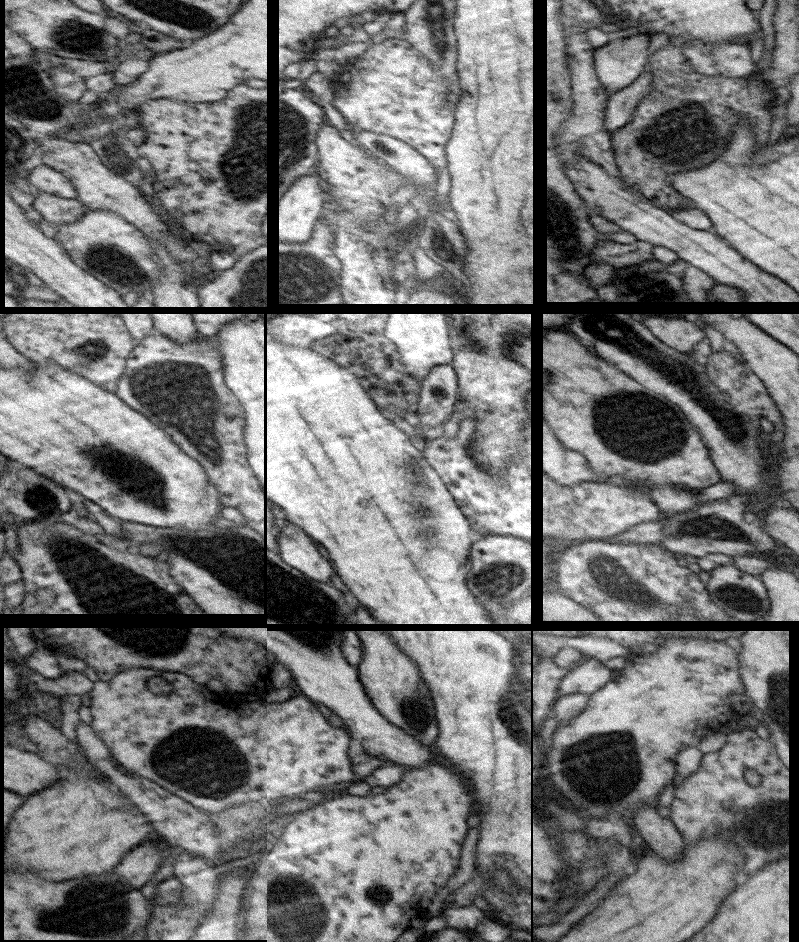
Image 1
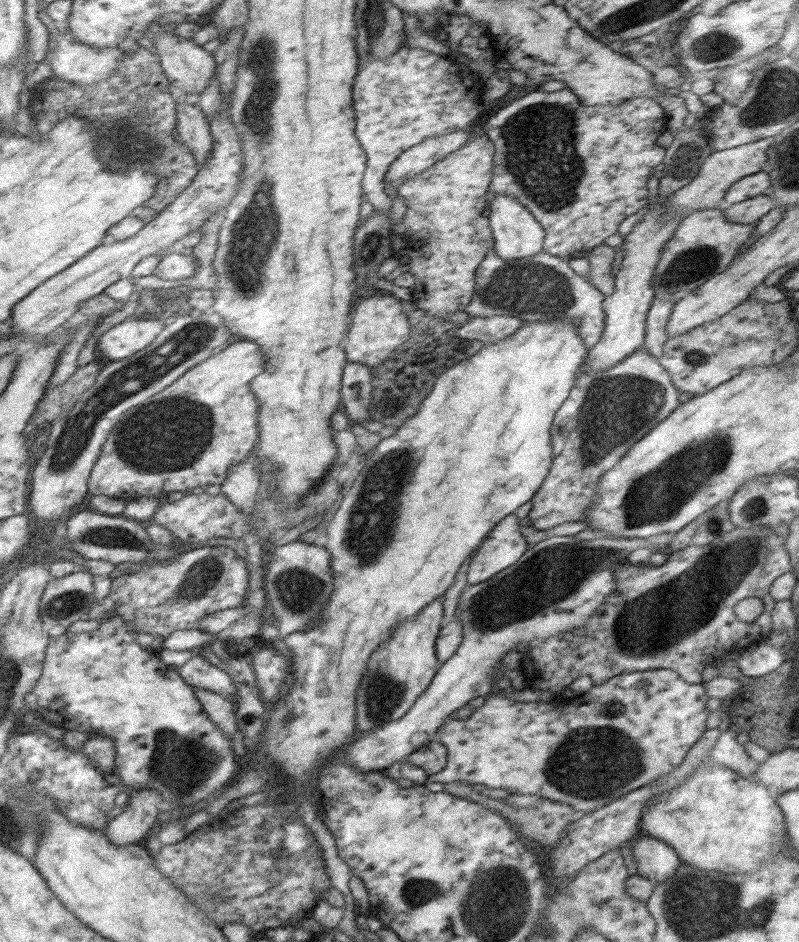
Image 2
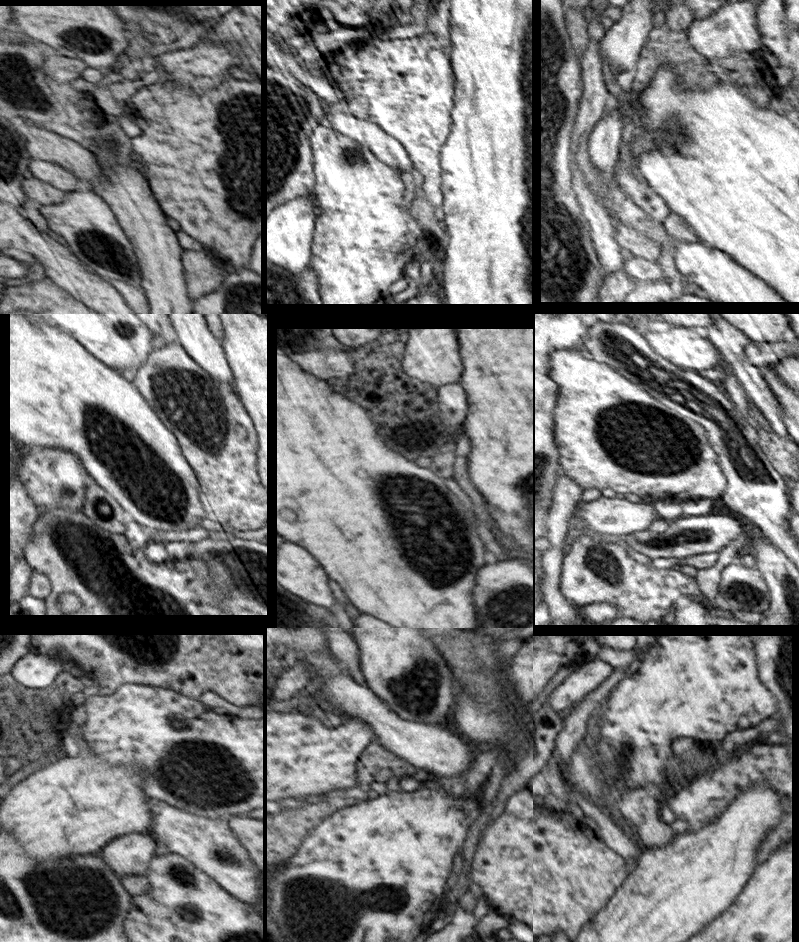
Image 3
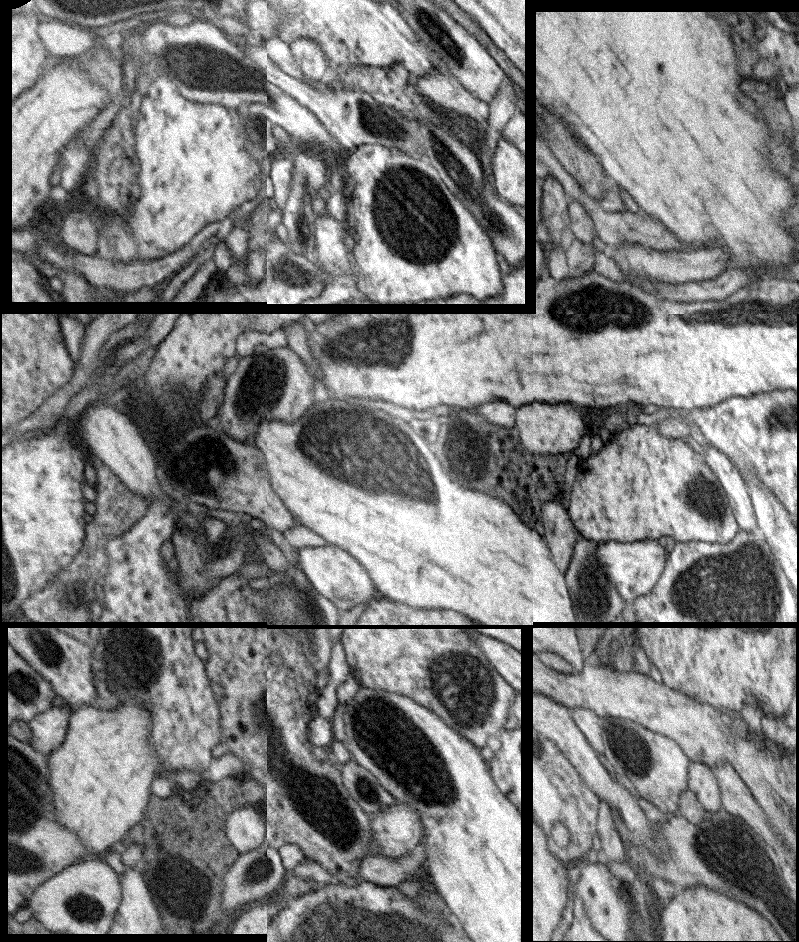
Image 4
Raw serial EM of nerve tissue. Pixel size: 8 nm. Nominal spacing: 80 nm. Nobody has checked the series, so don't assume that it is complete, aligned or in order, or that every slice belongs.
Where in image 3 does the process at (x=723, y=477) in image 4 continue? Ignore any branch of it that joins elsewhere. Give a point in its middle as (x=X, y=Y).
(x=385, y=149)

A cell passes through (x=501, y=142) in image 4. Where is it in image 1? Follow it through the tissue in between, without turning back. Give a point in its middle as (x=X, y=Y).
(x=678, y=333)

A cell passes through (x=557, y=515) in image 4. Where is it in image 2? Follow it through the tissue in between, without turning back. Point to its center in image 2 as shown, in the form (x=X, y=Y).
(x=489, y=330)

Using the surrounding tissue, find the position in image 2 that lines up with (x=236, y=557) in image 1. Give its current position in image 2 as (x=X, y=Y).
(x=559, y=571)

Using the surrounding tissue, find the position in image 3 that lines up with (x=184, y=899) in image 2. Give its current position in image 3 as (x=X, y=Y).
(x=605, y=906)

